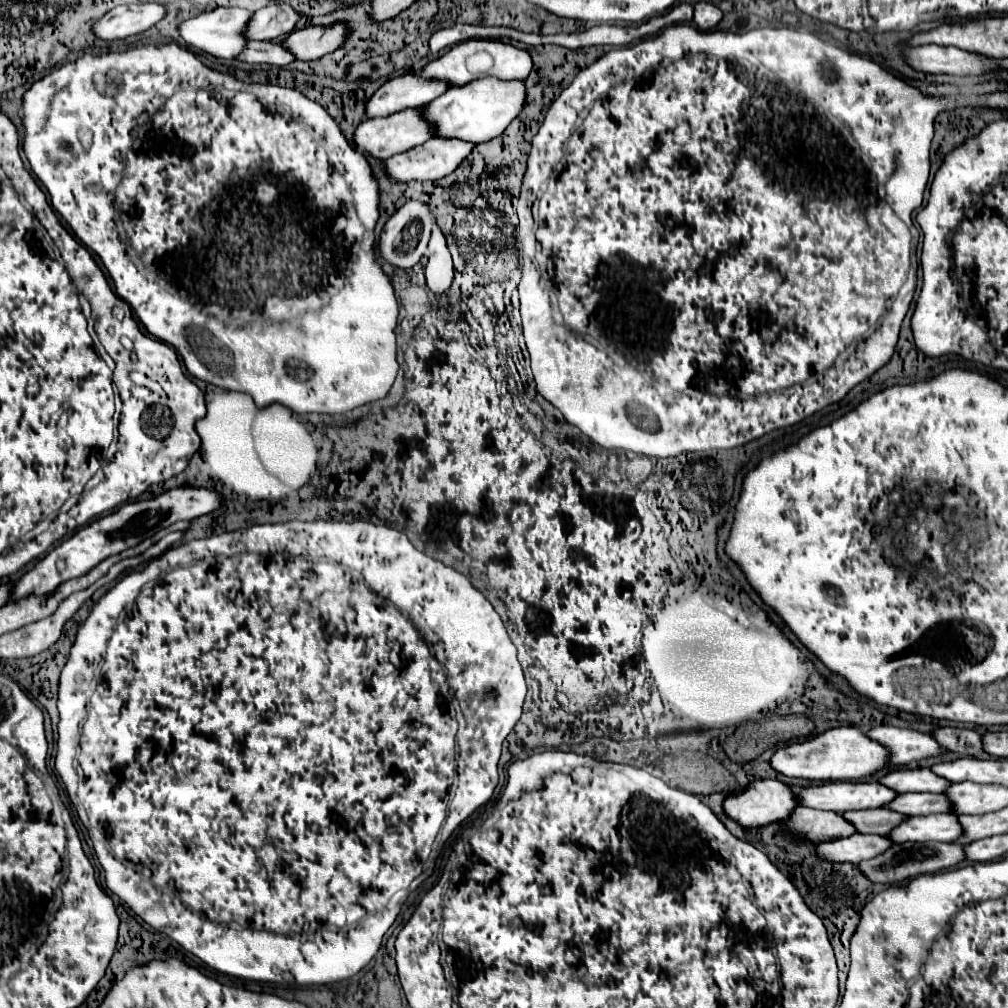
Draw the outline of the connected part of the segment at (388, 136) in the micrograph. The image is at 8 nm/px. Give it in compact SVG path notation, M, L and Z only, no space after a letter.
M405 109L391 117L363 121L353 133L353 147L375 159L389 159L421 145L431 139L431 133L427 135L427 125L423 125L415 113L419 113L419 109Z

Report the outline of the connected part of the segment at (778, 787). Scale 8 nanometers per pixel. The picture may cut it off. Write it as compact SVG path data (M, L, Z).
M777 779L751 781L743 791L733 793L733 795L725 797L725 801L723 801L725 815L729 819L733 819L737 825L741 825L743 829L759 829L759 827L771 825L773 821L781 821L781 819L789 817L793 807L797 807L795 795L791 793L789 785L785 785L785 783L777 781Z

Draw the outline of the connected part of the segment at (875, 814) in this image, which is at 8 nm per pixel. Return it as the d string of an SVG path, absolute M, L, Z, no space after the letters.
M859 809L859 811L845 811L839 813L845 821L849 821L857 833L875 833L875 835L885 835L887 831L891 831L899 821L903 821L905 817L889 811L889 809Z

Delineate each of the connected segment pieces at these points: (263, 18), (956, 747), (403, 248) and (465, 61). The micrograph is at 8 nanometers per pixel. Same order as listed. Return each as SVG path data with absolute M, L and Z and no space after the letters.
M271 5L251 15L247 23L247 41L273 41L293 31L299 21L299 13L295 13L289 5Z
M939 727L931 731L931 737L947 751L969 755L969 757L985 757L983 749L979 749L979 733L973 729L957 729L957 727Z
M407 201L401 209L397 209L395 215L391 215L391 219L385 223L381 231L381 239L377 247L379 257L397 269L411 269L425 255L431 227L433 227L433 215L429 207L419 201Z
M469 39L469 41L457 43L439 59L433 59L431 63L427 63L419 71L419 75L423 79L443 79L447 83L447 87L463 87L463 85L467 85L479 77L485 77L485 75L497 77L501 81L525 79L527 73L531 71L531 65L533 65L531 57L523 49L517 49L513 45L493 41L493 39Z

